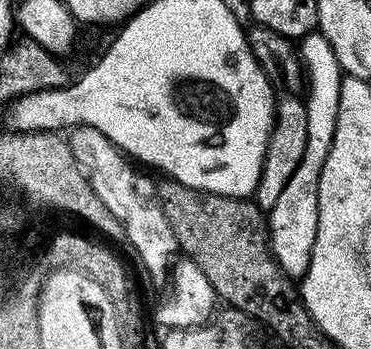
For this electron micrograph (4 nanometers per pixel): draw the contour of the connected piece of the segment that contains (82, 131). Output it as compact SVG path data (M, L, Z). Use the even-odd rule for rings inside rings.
M76 126L68 134L67 140L76 161L85 170L95 195L123 226L126 242L129 241L136 249L150 277L155 281L166 282L179 247L175 233L156 198L156 182L135 171L130 160L98 129Z

